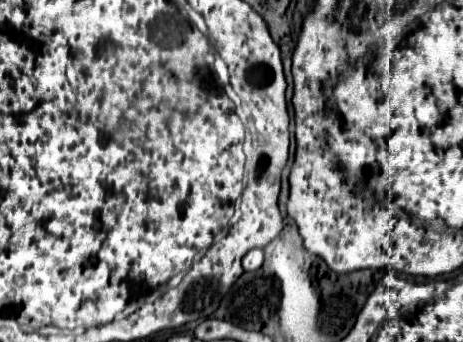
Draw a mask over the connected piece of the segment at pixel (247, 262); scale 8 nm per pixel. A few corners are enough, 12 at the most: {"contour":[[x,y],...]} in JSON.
{"contour":[[253,248],[243,256],[245,272],[263,264],[263,250]]}

